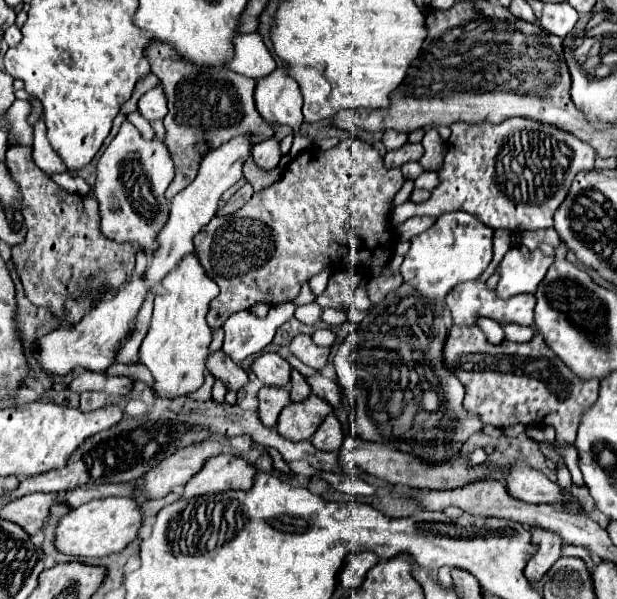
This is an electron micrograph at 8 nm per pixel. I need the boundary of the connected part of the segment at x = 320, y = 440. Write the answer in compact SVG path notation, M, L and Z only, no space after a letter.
M330 413L322 425L318 427L318 431L312 435L310 443L320 449L320 451L338 451L344 443L344 433L342 433L342 425L336 419L334 413Z

